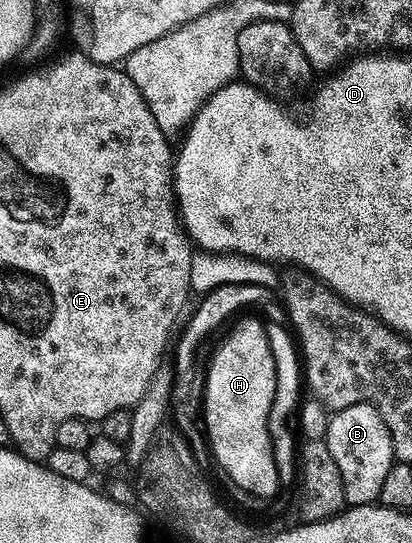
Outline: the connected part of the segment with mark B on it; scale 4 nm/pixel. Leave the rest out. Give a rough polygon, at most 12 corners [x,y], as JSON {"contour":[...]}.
{"contour":[[369,402],[336,411],[324,442],[346,507],[371,506],[395,461]]}

